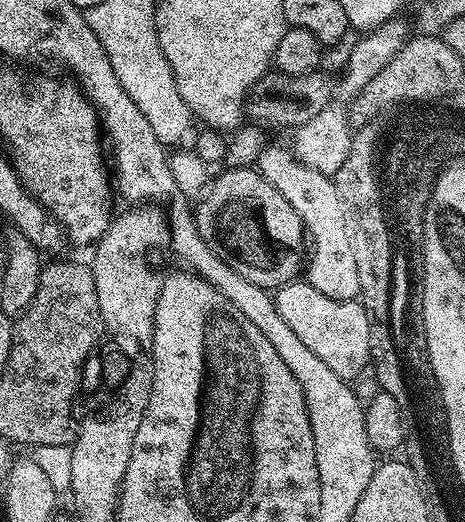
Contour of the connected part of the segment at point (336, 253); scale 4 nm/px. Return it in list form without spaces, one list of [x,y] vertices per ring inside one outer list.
[[[270,143],[266,146],[259,154],[255,167],[263,179],[271,182],[271,186],[275,186],[275,190],[279,190],[279,194],[283,194],[283,198],[287,198],[291,206],[295,206],[301,223],[305,225],[306,233],[311,237],[311,251],[308,253],[307,267],[303,272],[307,283],[315,286],[319,294],[327,294],[327,298],[358,299],[358,271],[346,244],[345,232],[342,231],[342,215],[339,214],[336,188],[332,179],[303,163],[293,153],[292,147],[285,145],[284,148],[281,144]]]

